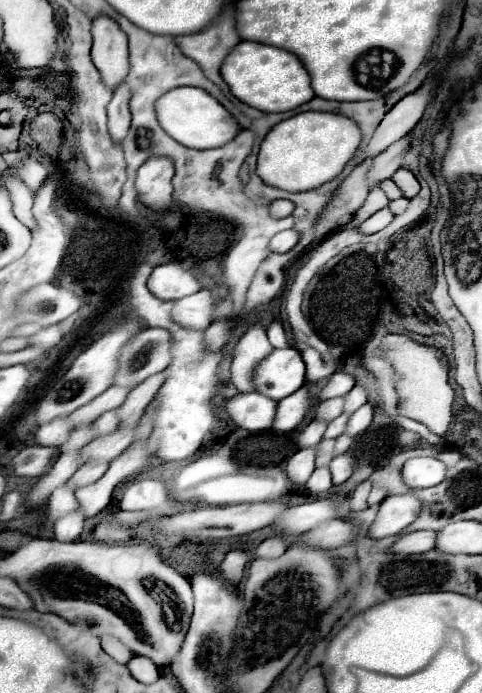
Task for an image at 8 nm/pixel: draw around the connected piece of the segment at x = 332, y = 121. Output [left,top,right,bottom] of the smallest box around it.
[257,112,361,190]

